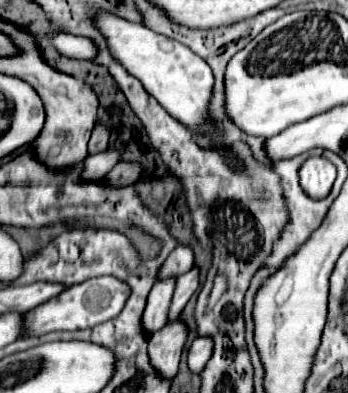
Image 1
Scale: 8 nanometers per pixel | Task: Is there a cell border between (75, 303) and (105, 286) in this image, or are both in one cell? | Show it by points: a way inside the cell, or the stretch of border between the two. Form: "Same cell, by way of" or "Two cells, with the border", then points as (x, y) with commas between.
Same cell, by way of (84, 313)

